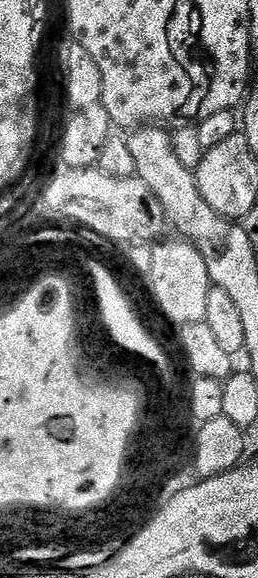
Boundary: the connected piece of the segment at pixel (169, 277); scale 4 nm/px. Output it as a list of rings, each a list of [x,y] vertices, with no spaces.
[[[169,240],[154,244],[154,249],[149,253],[147,276],[153,301],[161,308],[161,313],[167,320],[174,321],[174,326],[199,323],[207,315],[207,295],[211,288],[207,263],[203,263],[203,255],[199,255],[197,248],[188,241]]]

